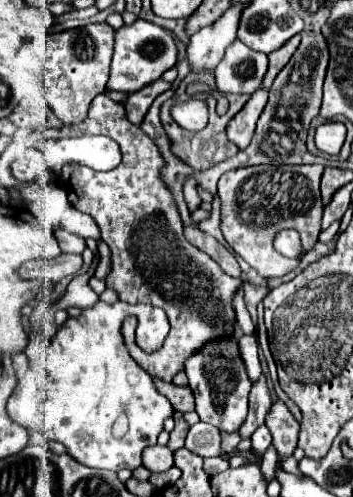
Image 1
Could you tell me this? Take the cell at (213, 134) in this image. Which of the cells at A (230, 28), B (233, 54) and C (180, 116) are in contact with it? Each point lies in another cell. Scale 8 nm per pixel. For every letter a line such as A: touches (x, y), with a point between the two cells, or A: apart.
A: touches (203, 69)
B: touches (238, 92)
C: touches (180, 125)

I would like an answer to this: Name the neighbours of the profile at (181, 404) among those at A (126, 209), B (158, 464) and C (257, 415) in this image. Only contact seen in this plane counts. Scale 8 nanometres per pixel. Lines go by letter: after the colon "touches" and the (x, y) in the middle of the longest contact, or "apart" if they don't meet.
A: touches (161, 380)
B: apart
C: apart

